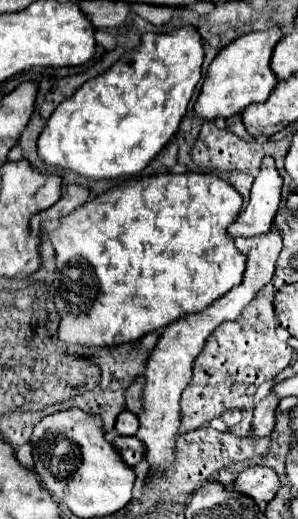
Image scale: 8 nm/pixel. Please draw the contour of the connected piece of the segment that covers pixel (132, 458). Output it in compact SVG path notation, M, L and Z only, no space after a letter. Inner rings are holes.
M116 437L114 445L118 447L122 459L130 467L134 467L136 463L140 463L144 459L144 455L146 455L146 447L144 447L144 443L138 437Z

